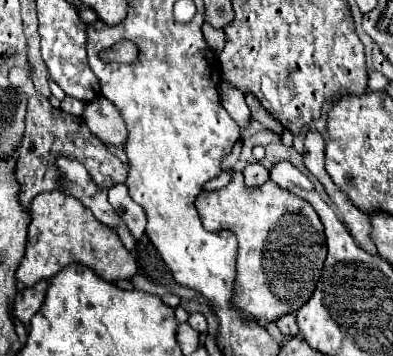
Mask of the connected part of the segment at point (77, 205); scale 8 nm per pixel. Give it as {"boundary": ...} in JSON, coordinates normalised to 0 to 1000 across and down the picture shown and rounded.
{"boundary":[[[155,534],[99,545],[69,584],[79,624],[69,652],[69,702],[64,725],[43,758],[43,792],[64,809],[79,809],[99,787],[135,781],[170,742],[211,742],[272,792],[328,787],[349,764],[344,725],[313,697],[303,663],[262,635],[232,590],[221,590],[196,556],[176,556]]]}

